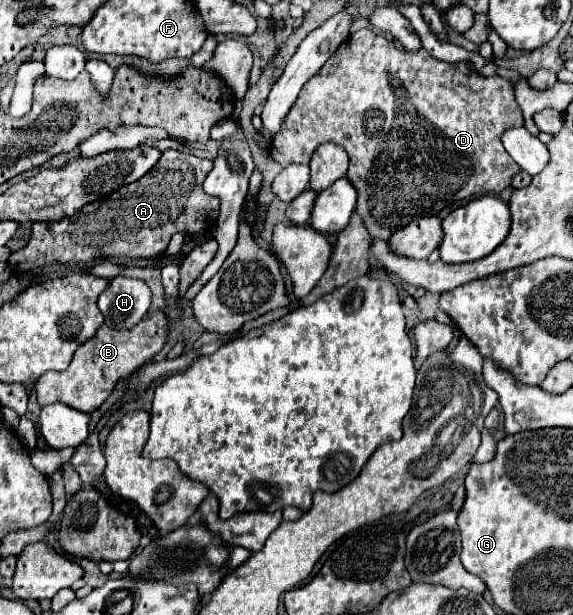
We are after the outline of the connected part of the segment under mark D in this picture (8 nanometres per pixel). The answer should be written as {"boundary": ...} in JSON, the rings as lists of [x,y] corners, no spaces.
{"boundary":[[[359,30],[359,32],[351,34],[337,48],[337,52],[327,60],[327,64],[319,70],[319,74],[315,74],[315,78],[311,78],[311,82],[307,82],[307,86],[303,86],[303,90],[299,92],[297,102],[293,104],[291,112],[287,114],[287,122],[283,124],[283,130],[275,136],[275,142],[271,144],[271,154],[269,156],[275,162],[279,162],[281,166],[309,164],[309,158],[319,148],[319,144],[333,142],[333,144],[341,146],[349,156],[347,178],[351,180],[351,184],[357,190],[357,212],[359,212],[359,216],[363,218],[363,222],[367,222],[367,228],[369,228],[373,238],[389,240],[395,230],[407,226],[409,222],[413,222],[413,220],[417,220],[421,216],[439,214],[441,210],[445,210],[451,204],[461,202],[465,198],[483,196],[483,194],[499,194],[507,186],[511,186],[511,178],[519,172],[519,166],[515,166],[515,162],[511,162],[511,156],[503,148],[501,134],[503,134],[503,130],[517,128],[517,126],[523,126],[523,114],[521,114],[519,104],[515,102],[513,86],[505,78],[499,78],[499,76],[485,78],[485,76],[477,74],[477,70],[473,66],[469,66],[467,62],[457,62],[457,64],[441,62],[441,60],[433,58],[425,48],[421,48],[417,52],[403,52],[393,44],[393,40],[389,40],[385,36],[379,36],[379,34],[371,32],[371,30]]]}

